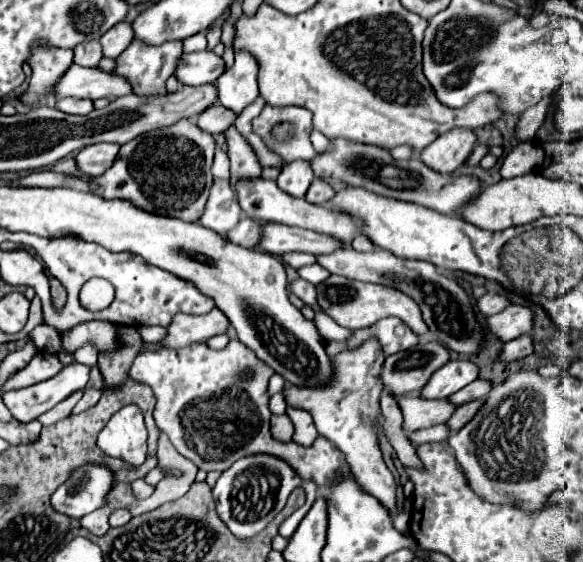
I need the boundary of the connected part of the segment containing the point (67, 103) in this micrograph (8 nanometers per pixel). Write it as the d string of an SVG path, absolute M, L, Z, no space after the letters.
M62 98L56 102L58 110L64 110L68 114L90 114L94 110L92 100L78 100L78 98Z

